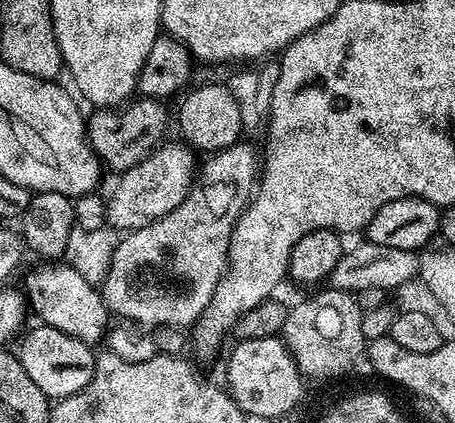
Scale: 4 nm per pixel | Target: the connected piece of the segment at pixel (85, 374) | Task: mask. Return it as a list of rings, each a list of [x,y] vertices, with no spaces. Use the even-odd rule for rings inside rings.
[[[35,325],[35,328],[25,335],[22,336],[23,344],[17,348],[19,364],[23,366],[25,373],[29,373],[33,385],[37,385],[41,393],[58,401],[89,385],[95,368],[96,352],[88,344],[77,337],[69,337],[69,333],[61,333],[61,329],[46,325]]]

